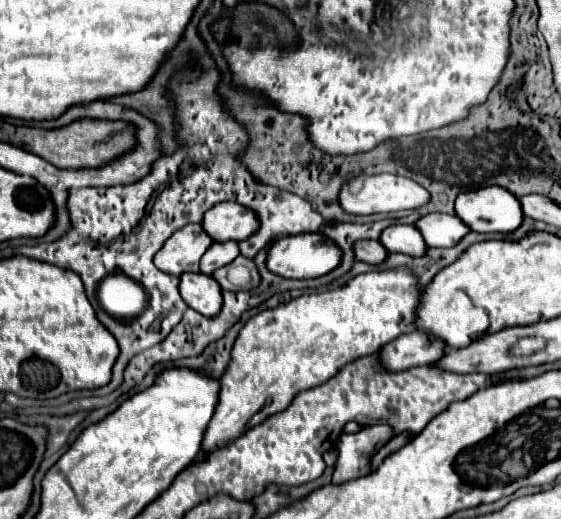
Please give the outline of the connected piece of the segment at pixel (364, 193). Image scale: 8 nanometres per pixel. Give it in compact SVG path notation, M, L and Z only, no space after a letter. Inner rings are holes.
M381 173L381 175L361 175L349 183L343 185L343 191L339 195L339 203L347 213L355 215L371 215L371 213L389 213L389 211L401 211L401 209L387 209L387 207L407 207L415 209L431 201L431 195L427 195L425 187L419 187L413 179L401 177L401 175L391 175L391 173ZM351 183L361 183L361 189L357 193L351 191Z

